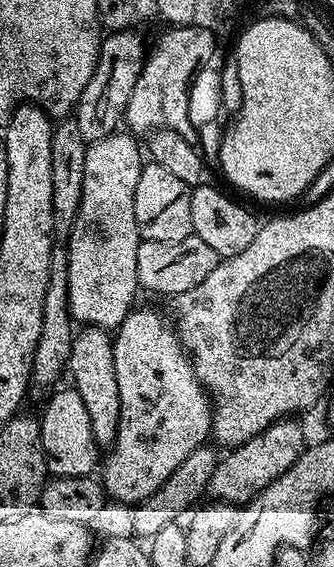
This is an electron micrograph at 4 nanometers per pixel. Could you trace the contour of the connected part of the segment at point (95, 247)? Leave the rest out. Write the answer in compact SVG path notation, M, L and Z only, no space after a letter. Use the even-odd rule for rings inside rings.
M116 131L105 135L105 139L90 142L85 151L80 210L77 211L76 221L66 241L69 273L68 307L72 322L83 327L95 325L108 331L118 330L119 324L131 314L136 304L135 292L140 292L141 289L137 279L137 247L141 238L137 231L137 215L133 215L133 195L137 195L137 179L141 179L145 153L141 145L134 140L138 141L130 132Z

